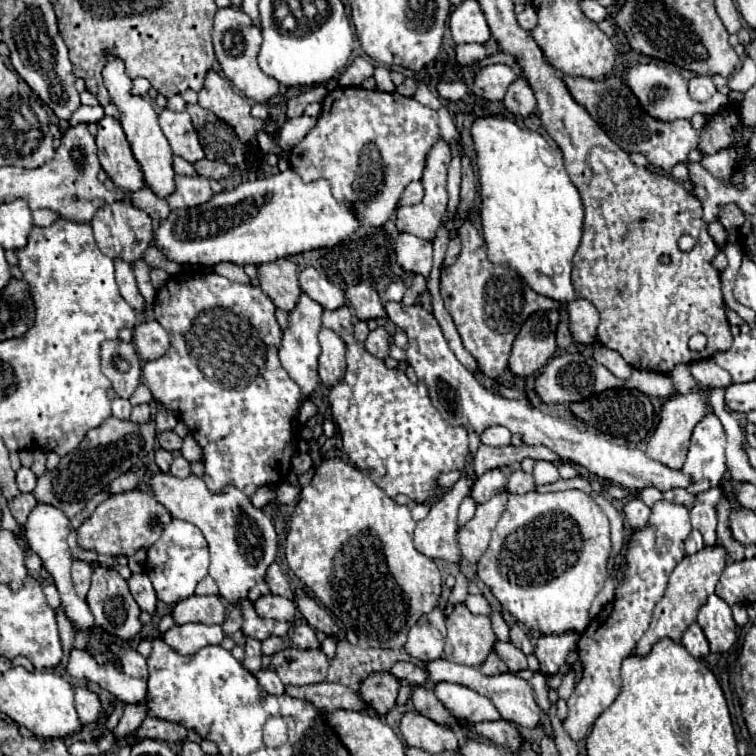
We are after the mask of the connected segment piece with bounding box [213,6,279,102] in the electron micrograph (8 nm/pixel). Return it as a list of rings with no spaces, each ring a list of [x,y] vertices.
[[[229,6],[229,8],[221,8],[215,14],[213,46],[215,46],[215,56],[221,64],[223,74],[247,98],[251,98],[255,102],[267,102],[271,96],[277,94],[279,91],[277,80],[271,80],[271,76],[267,76],[257,64],[257,56],[259,56],[259,48],[261,48],[261,32],[253,26],[251,18],[243,10],[235,10]]]

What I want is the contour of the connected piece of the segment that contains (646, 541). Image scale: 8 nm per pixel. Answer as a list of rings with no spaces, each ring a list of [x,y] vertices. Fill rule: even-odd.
[[[659,500],[651,508],[647,528],[637,528],[625,550],[625,562],[621,566],[623,578],[615,588],[615,598],[609,602],[595,620],[581,634],[577,644],[577,654],[583,664],[583,678],[575,684],[571,698],[567,700],[569,716],[563,720],[565,732],[575,740],[583,740],[591,730],[593,722],[599,718],[603,710],[607,710],[621,692],[621,662],[629,654],[633,654],[635,644],[649,628],[651,612],[655,604],[663,598],[663,592],[669,582],[669,574],[675,564],[685,556],[685,538],[691,532],[689,508],[683,504],[673,504],[667,500]]]

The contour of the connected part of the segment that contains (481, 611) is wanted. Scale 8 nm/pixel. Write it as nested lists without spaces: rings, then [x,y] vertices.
[[[479,594],[479,596],[467,596],[467,600],[465,600],[465,606],[469,608],[469,612],[475,615],[485,615],[489,616],[491,614],[491,606],[489,606],[489,600],[483,596],[483,594]]]

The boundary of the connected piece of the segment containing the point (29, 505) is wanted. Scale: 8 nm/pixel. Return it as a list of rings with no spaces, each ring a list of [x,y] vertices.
[[[31,492],[29,494],[19,494],[15,500],[11,500],[9,508],[13,512],[13,516],[15,516],[15,520],[17,520],[19,526],[25,524],[27,516],[35,508],[35,504],[37,504],[37,500],[35,500],[35,496]]]

